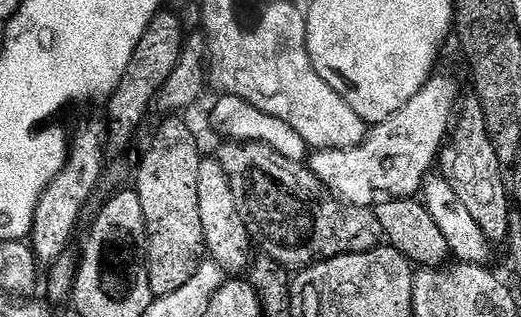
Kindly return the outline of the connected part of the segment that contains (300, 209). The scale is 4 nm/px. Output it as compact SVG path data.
M225 142L221 148L221 168L235 194L235 202L245 219L250 237L261 243L260 249L288 270L304 270L320 260L330 260L348 252L366 252L382 243L379 218L372 207L358 208L342 202L314 174L305 162L283 157L271 145Z

